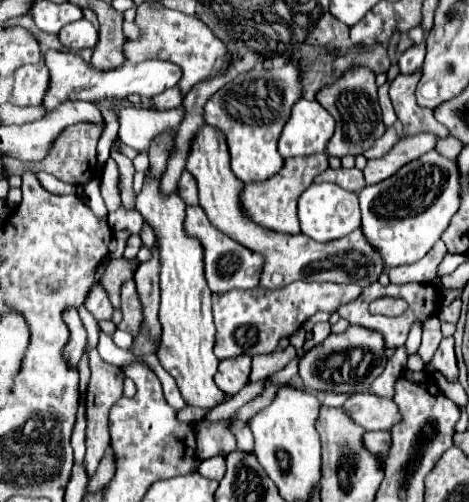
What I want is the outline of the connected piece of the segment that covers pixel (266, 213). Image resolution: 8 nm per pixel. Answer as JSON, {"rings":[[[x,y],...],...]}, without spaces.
{"rings":[[[313,154],[305,158],[287,158],[285,166],[281,168],[279,174],[265,182],[253,182],[245,184],[241,192],[241,204],[245,210],[249,210],[251,218],[275,232],[285,232],[285,234],[299,234],[299,218],[297,218],[297,200],[299,196],[313,184],[315,176],[325,172],[329,168],[327,154]]]}

